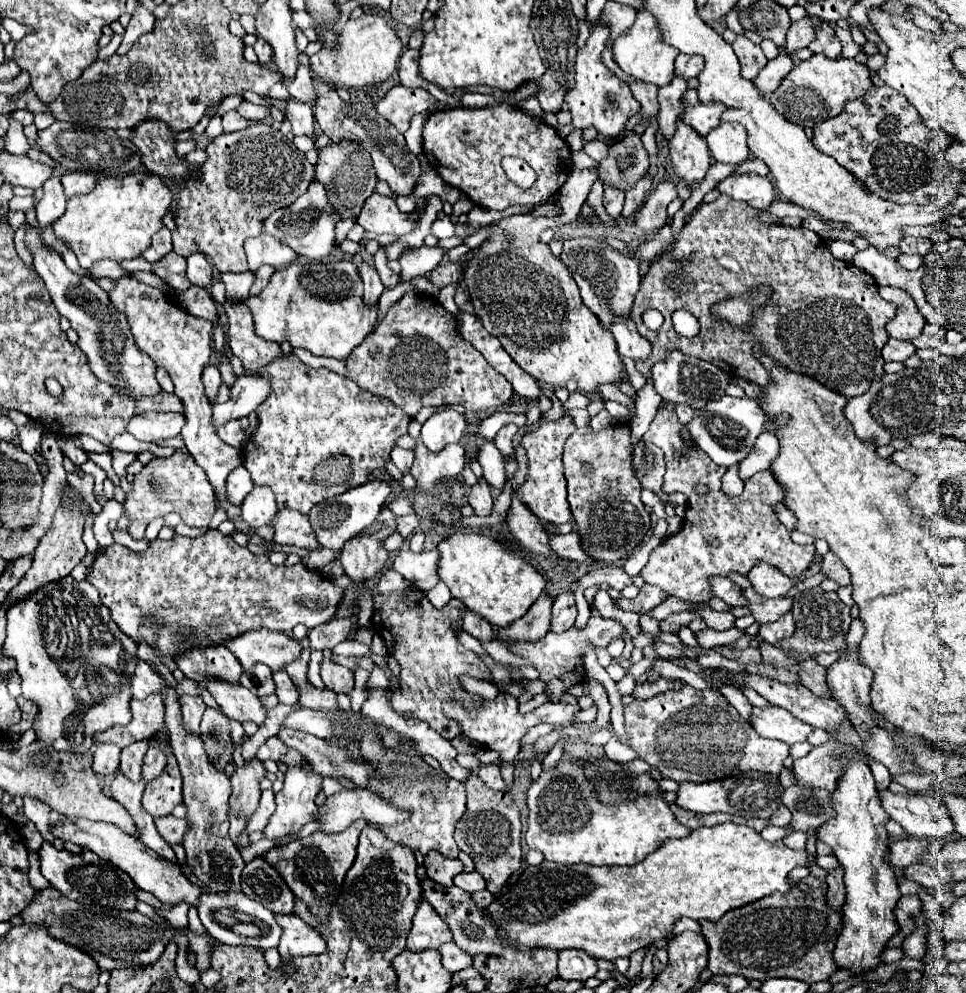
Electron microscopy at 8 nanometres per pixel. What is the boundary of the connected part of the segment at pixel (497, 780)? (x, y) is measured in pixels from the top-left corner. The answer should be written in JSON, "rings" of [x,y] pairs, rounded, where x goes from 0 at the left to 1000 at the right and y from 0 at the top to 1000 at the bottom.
{"rings":[[[517,768],[498,770],[496,774],[492,774],[492,778],[494,778],[508,795],[514,795],[514,797],[521,797],[521,795],[523,795],[523,787],[521,787],[521,782],[519,782],[519,772],[517,772]]]}

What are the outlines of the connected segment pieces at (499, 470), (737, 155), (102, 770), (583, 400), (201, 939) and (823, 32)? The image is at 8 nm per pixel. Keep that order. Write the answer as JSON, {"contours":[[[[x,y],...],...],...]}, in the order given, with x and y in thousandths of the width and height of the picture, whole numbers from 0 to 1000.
{"contours":[[[[504,444],[496,450],[496,456],[494,456],[494,464],[498,466],[498,472],[500,472],[500,480],[504,482],[506,488],[510,490],[517,490],[521,492],[523,484],[525,484],[525,478],[523,478],[523,472],[521,472],[521,456],[512,450],[510,444]]],[[[746,124],[730,140],[740,162],[769,164],[773,160],[773,132],[765,124]]],[[[98,748],[98,752],[96,752],[96,776],[107,780],[107,782],[113,782],[113,780],[121,778],[123,760],[125,760],[123,752],[109,750],[109,748]]],[[[595,394],[595,396],[583,406],[583,414],[587,416],[587,414],[591,414],[591,412],[595,412],[595,410],[608,410],[608,408],[610,408],[610,400],[606,400],[604,396]]],[[[192,936],[194,938],[194,948],[196,948],[196,954],[198,954],[198,958],[204,962],[204,976],[206,978],[212,978],[212,976],[216,976],[216,964],[218,964],[218,958],[223,956],[220,952],[218,952],[218,942],[202,942],[202,940],[198,940],[196,936]]],[[[852,21],[850,27],[844,31],[844,39],[837,43],[837,49],[842,53],[852,53],[852,55],[856,55],[860,59],[871,55],[871,43],[864,37],[864,31],[856,21]]]]}

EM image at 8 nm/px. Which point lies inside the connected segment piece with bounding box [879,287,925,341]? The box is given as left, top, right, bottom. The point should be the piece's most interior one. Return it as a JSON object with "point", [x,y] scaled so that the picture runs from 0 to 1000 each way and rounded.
{"point":[940,325]}

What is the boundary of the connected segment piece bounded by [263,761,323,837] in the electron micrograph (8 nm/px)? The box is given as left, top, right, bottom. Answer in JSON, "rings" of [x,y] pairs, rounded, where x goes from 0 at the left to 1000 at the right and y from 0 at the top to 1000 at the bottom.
{"rings":[[[318,766],[312,770],[299,770],[293,784],[293,795],[285,801],[285,819],[278,825],[278,831],[274,833],[276,843],[289,843],[289,841],[301,841],[312,835],[312,831],[322,827],[322,821],[326,821],[328,811],[326,803],[332,797],[334,780],[330,778],[318,778],[316,776]]]}

